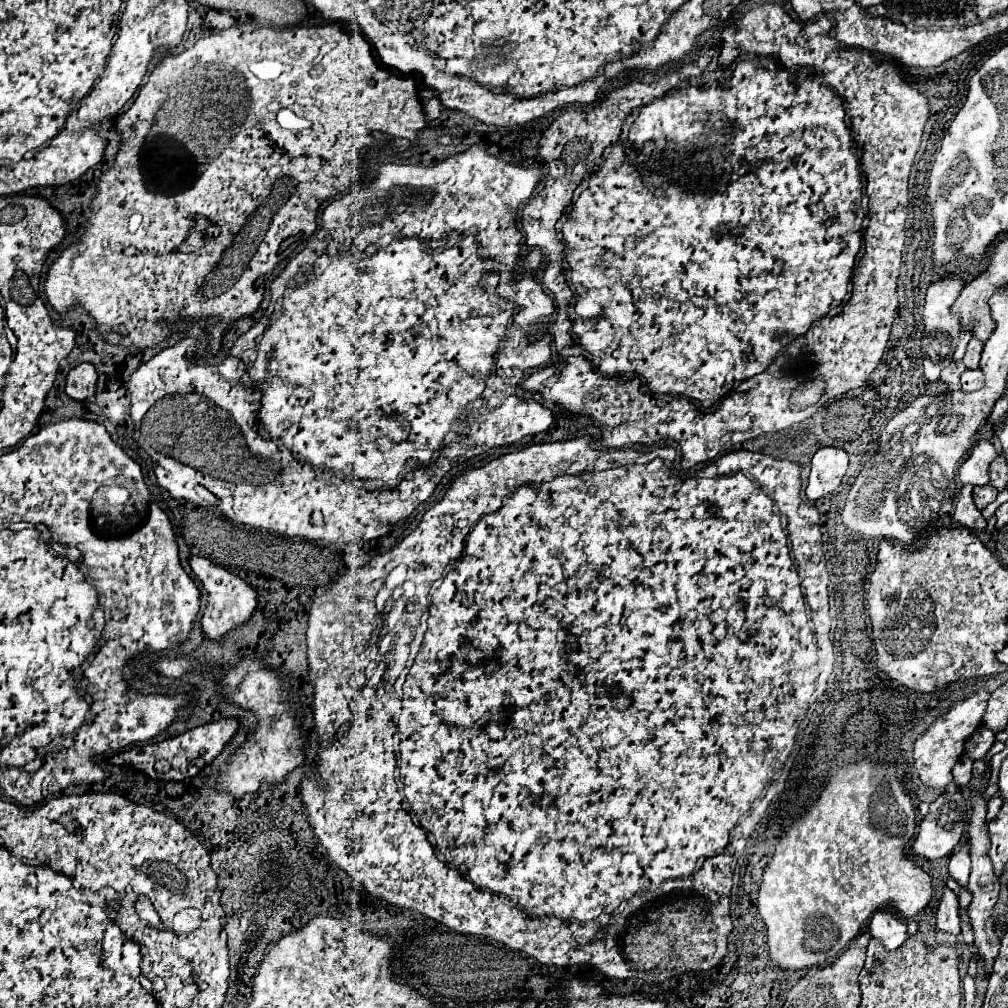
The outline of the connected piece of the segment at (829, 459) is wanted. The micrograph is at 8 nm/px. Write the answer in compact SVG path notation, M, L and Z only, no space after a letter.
M821 448L811 460L807 498L811 502L833 492L847 470L847 452L843 448Z

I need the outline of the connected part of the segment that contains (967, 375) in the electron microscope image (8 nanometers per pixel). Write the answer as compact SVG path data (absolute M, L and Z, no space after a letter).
M965 370L961 374L961 390L963 392L975 392L983 388L983 372L981 370Z

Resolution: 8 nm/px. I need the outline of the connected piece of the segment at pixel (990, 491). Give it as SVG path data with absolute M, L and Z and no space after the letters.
M987 484L987 486L977 486L975 490L973 490L973 500L975 500L975 506L979 508L979 510L983 510L987 504L991 504L993 500L997 498L997 488L993 488L991 484Z

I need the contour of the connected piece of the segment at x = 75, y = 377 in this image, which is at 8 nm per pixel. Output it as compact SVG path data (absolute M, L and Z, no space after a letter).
M79 364L67 374L65 394L77 402L83 402L95 394L97 386L97 372L91 364Z

